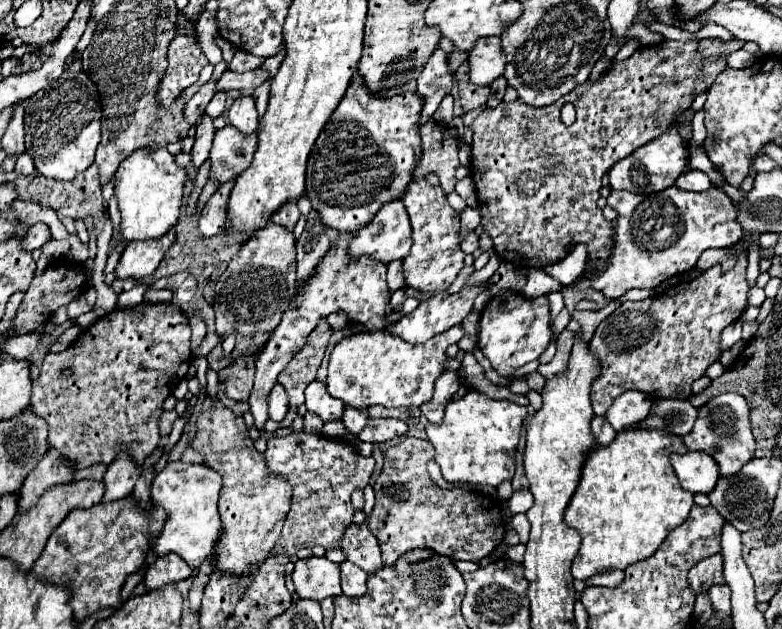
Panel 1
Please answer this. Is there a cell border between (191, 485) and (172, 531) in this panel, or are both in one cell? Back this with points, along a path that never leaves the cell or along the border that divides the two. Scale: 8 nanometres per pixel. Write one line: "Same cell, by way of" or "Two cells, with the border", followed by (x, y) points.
Same cell, by way of (181, 508)

